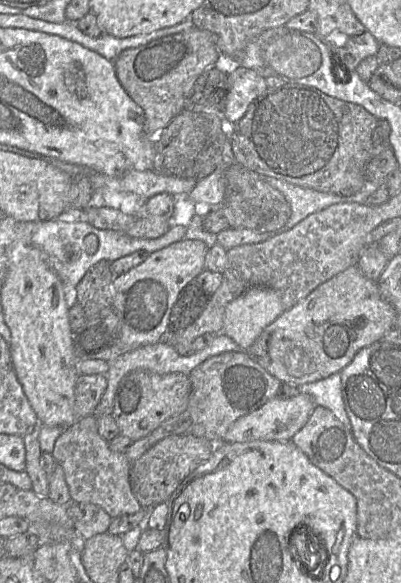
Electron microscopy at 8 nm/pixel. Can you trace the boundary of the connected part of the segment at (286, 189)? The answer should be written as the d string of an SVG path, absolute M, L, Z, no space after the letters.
M262 176L261 178L269 185L280 191L284 195L284 197L286 198L291 207L291 216L289 217L289 220L281 230L278 230L276 232L287 231L293 228L296 224L298 224L300 221L305 219L310 214L319 212L333 204L343 203L343 201L345 201L346 198L356 197L356 194L351 196L342 196L333 193L320 192L310 188L294 185L292 183L274 177Z

